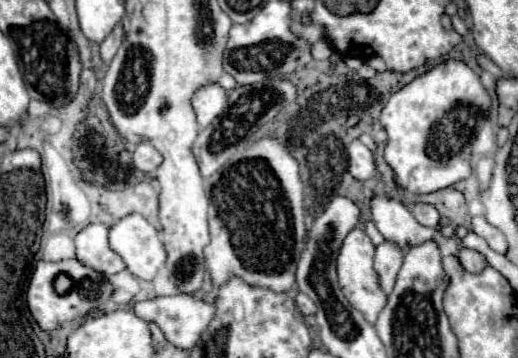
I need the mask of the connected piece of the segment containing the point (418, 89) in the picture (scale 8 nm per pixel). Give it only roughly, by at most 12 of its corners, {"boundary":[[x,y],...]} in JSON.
{"boundary":[[445,60],[381,112],[385,160],[427,194],[471,174],[491,98]]}

